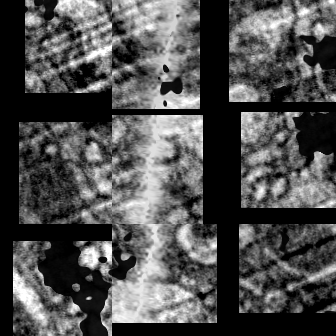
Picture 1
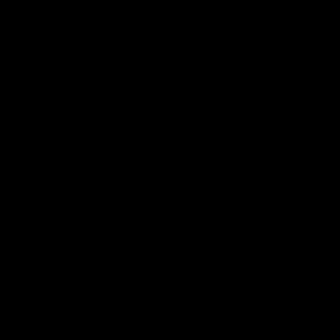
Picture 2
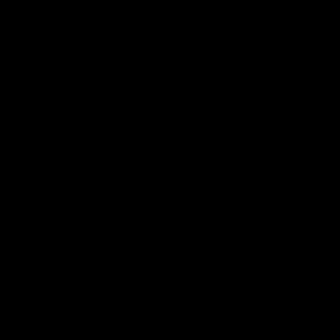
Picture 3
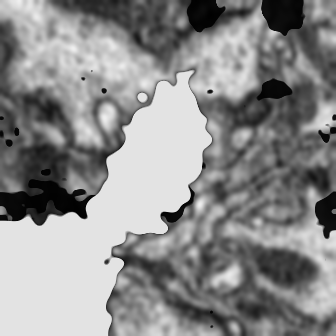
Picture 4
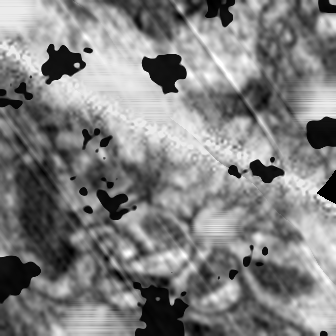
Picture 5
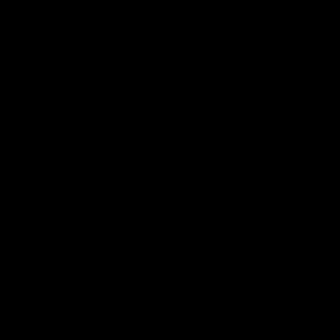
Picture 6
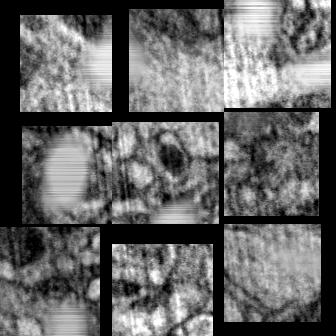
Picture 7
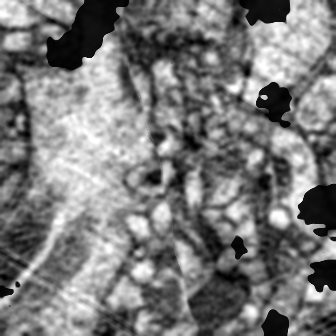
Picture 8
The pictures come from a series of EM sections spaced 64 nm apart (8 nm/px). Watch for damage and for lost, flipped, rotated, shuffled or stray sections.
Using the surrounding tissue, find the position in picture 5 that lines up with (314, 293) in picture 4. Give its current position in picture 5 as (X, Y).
(314, 308)

